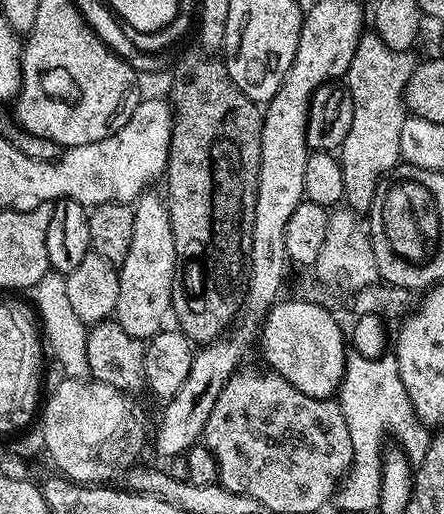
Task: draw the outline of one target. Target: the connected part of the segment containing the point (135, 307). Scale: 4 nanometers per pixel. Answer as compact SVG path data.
M148 191L134 202L133 243L129 255L118 266L121 292L117 294L117 307L113 317L129 335L141 342L155 337L168 324L172 312L171 297L177 284L175 259L175 232L171 229L171 213L167 202Z

